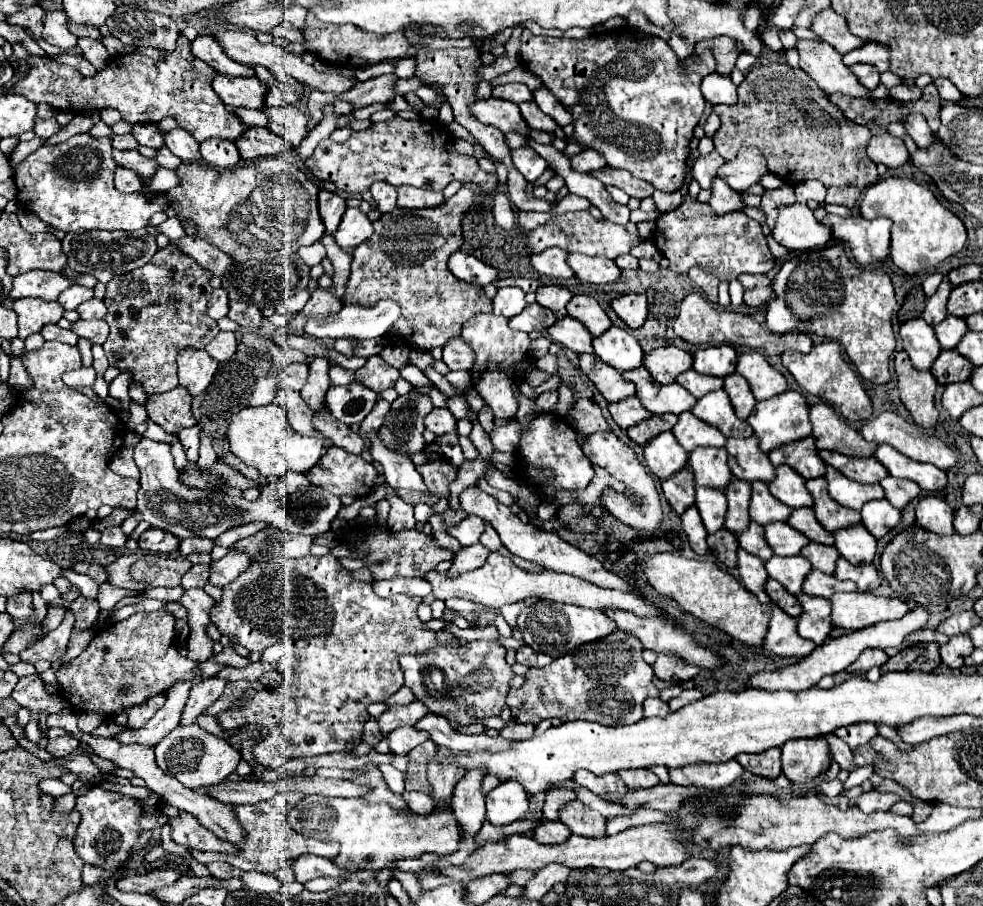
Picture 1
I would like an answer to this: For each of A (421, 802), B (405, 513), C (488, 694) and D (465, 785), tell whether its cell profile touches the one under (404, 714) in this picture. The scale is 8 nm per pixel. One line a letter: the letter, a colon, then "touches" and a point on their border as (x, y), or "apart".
A: apart
B: apart
C: touches (423, 704)
D: apart

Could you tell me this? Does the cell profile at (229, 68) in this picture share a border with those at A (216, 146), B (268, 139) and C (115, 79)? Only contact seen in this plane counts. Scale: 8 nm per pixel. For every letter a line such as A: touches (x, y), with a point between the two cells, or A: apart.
A: apart
B: apart
C: touches (202, 59)

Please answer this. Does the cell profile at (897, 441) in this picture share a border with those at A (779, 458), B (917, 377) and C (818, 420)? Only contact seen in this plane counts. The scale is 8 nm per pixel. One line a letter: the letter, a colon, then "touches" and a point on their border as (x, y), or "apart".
A: apart
B: touches (917, 424)
C: touches (867, 439)

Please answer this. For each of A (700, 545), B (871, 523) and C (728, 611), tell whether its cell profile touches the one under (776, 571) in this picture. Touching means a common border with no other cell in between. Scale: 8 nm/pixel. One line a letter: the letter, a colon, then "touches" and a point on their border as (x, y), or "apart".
A: apart
B: apart
C: apart

